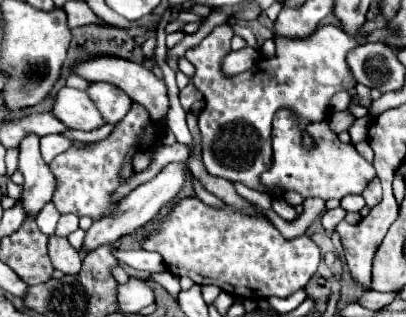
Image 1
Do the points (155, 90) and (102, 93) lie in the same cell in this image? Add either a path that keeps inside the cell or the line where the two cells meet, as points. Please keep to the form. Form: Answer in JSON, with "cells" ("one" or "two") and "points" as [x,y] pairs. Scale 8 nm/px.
{"cells":"two","points":[[92,83],[105,82],[113,84],[114,86],[120,88],[120,90],[123,90],[133,100],[133,103]]}

